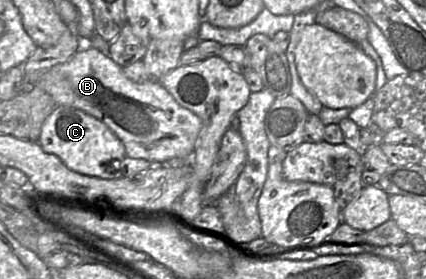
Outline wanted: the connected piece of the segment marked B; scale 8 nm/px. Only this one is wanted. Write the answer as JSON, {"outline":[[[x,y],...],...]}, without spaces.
{"outline":[[[92,47],[82,48],[68,61],[54,66],[42,75],[35,86],[48,93],[56,106],[82,110],[106,124],[122,141],[128,157],[144,159],[153,165],[176,157],[192,157],[202,127],[201,119],[181,106],[159,81],[136,83],[126,77],[122,69],[123,67],[114,62],[110,56],[99,50]]]}

